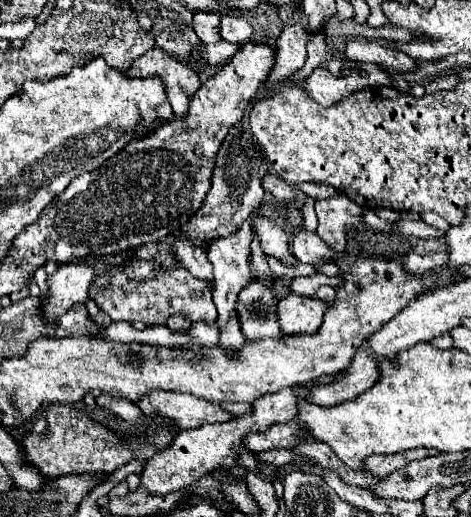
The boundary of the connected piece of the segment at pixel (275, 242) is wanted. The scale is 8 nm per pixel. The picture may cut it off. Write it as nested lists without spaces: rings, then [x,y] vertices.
[[[256,215],[254,221],[252,221],[252,227],[254,227],[254,233],[260,237],[260,245],[262,245],[266,255],[276,257],[286,265],[296,265],[298,263],[288,249],[286,233],[278,225],[274,225],[268,217],[258,217]]]

